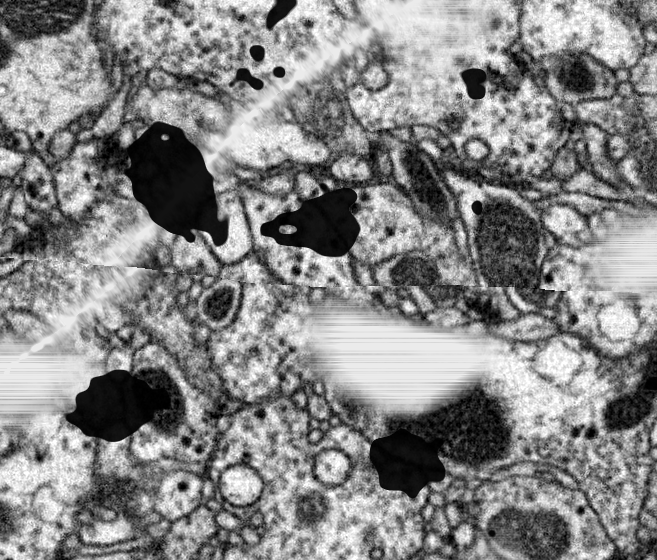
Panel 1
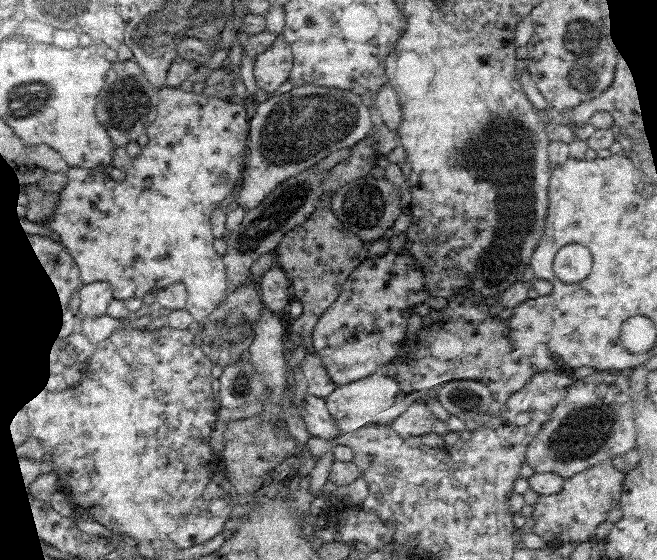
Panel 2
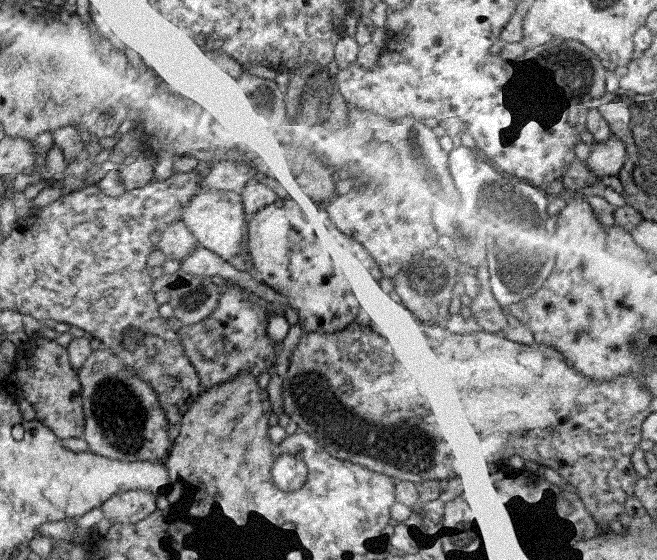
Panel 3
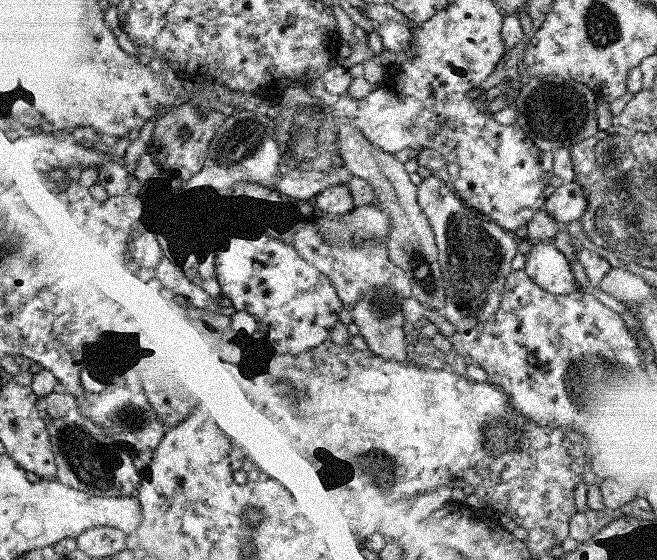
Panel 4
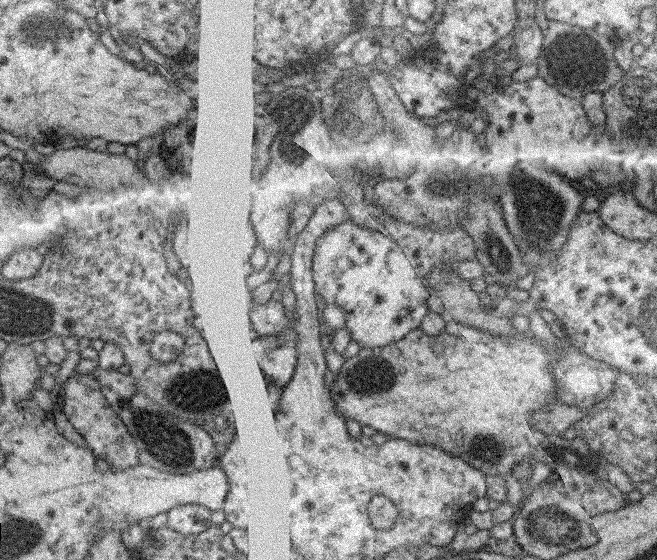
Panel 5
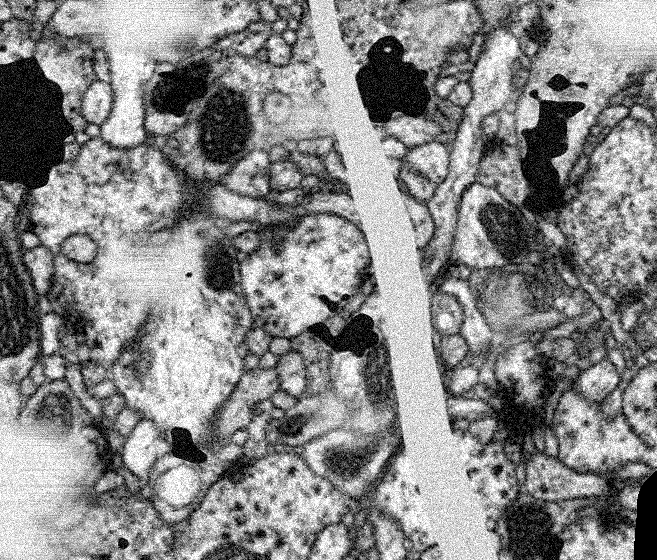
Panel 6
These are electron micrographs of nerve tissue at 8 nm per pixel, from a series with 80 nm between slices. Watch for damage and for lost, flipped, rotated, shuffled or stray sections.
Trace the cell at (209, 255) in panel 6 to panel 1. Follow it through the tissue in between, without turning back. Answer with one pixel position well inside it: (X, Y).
(468, 405)

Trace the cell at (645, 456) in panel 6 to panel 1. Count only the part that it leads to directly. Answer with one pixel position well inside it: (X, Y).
(447, 57)

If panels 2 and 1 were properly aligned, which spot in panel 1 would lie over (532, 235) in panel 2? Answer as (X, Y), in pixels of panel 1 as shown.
(367, 435)

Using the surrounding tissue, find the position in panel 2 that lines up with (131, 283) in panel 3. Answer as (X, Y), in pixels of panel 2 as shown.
(458, 455)

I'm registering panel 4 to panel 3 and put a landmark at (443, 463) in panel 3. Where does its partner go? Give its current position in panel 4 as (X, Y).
(409, 484)

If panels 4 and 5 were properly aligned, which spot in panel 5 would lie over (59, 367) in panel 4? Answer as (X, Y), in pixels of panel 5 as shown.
(125, 346)

